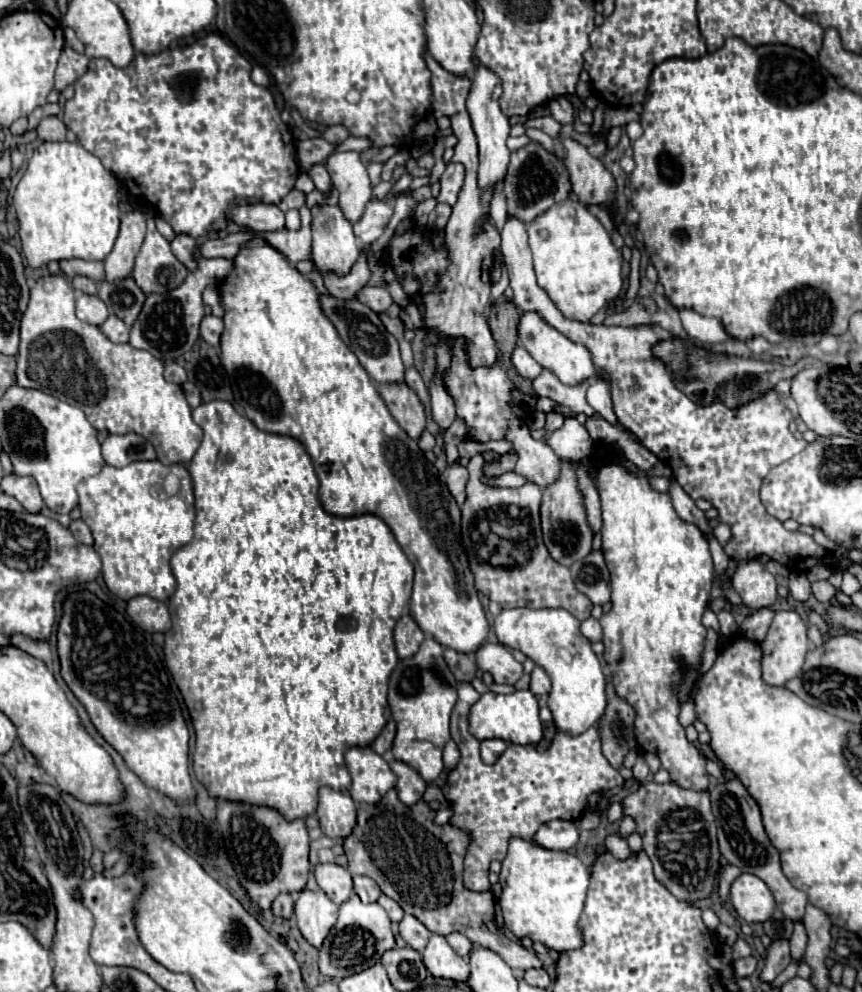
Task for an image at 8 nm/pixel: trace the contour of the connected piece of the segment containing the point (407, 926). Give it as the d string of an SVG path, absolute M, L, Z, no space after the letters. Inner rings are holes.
M404 915L404 919L400 921L400 937L418 953L424 951L428 939L430 939L430 931L414 917L414 915Z

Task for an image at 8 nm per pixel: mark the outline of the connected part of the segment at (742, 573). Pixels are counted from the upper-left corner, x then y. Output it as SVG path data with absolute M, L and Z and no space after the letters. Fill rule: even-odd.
M758 561L740 563L732 575L732 585L748 609L770 607L778 597L774 575Z

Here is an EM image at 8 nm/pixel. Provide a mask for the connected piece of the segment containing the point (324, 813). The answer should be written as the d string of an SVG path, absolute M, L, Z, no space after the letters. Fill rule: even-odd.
M330 787L320 789L318 801L318 819L322 833L332 839L346 839L356 825L358 807L348 793L334 791Z

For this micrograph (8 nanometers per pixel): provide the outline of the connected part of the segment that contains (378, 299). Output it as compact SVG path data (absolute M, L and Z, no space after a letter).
M364 285L360 291L358 291L358 301L366 303L368 307L372 307L376 313L380 311L386 311L394 301L390 297L390 293L384 289L384 287L368 287Z

